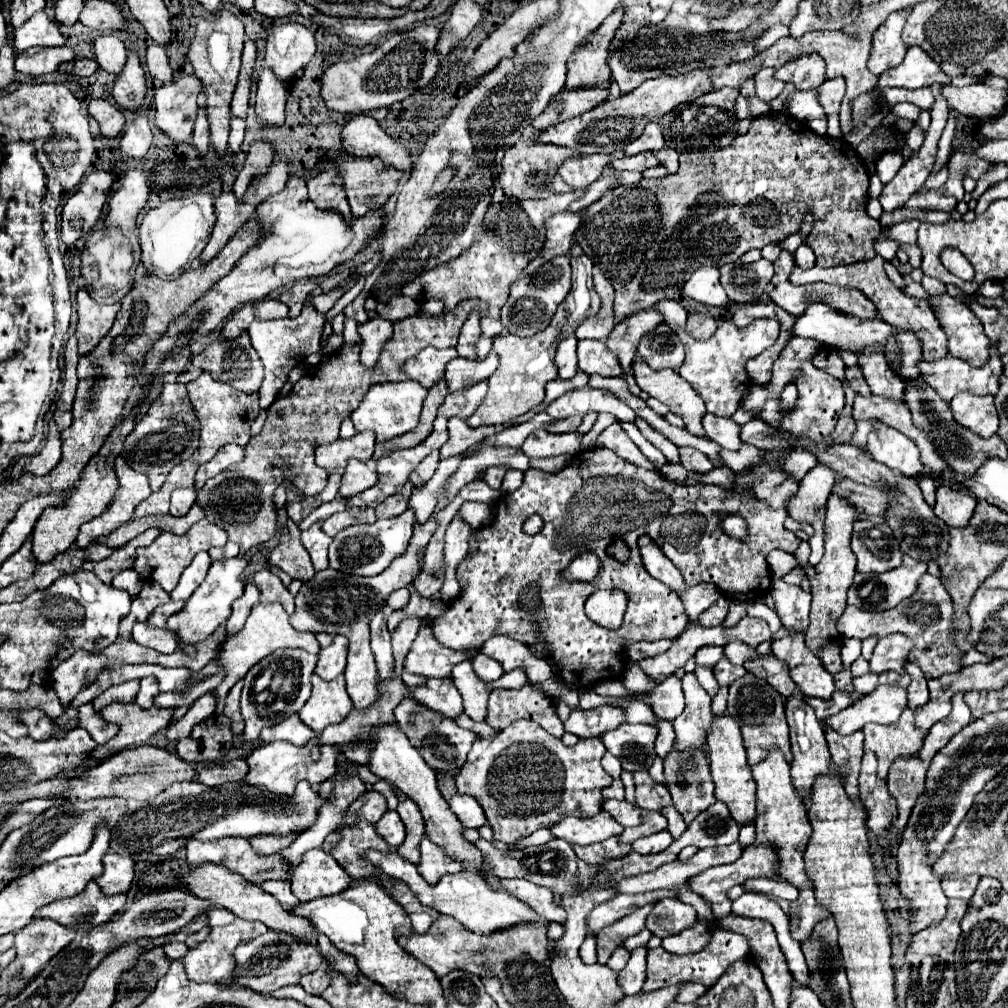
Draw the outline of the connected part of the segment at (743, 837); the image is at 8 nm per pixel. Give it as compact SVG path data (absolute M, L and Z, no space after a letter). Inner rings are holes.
M752 822L740 826L740 838L738 838L738 842L742 844L742 848L746 848L746 846L750 846L750 844L754 842L754 828L752 828Z

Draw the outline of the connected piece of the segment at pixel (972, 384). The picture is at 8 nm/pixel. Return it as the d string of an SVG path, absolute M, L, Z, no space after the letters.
M990 342L988 352L990 352L988 362L986 362L984 366L978 366L978 368L972 366L972 364L968 364L966 360L956 358L956 356L950 356L950 354L946 354L946 356L940 358L940 360L934 360L934 362L922 360L922 362L918 364L922 376L916 378L914 384L922 384L922 382L930 384L930 386L942 396L942 400L946 400L946 402L950 402L950 400L952 400L958 392L962 392L962 390L970 390L970 392L980 394L980 396L984 396L984 394L996 396L996 394L998 394L998 388L1000 388L1000 376L1002 376L1002 356L1000 356L1000 352L998 352L998 344L996 344L996 342Z

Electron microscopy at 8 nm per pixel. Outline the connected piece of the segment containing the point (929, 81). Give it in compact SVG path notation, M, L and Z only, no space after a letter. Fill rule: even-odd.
M910 46L906 52L906 58L900 66L886 70L878 78L878 88L926 88L932 86L934 82L938 84L950 84L950 78L940 70L940 66L920 48L920 46Z

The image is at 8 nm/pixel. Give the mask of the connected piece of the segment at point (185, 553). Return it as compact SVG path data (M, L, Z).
M200 520L196 522L186 534L172 534L172 532L162 532L148 548L138 548L136 550L136 560L134 560L134 570L144 578L144 580L154 580L158 582L166 592L172 592L178 584L180 574L184 572L184 568L192 562L192 558L196 556L196 552L200 550L210 550L212 546L224 546L228 542L226 532L208 522L208 520Z

